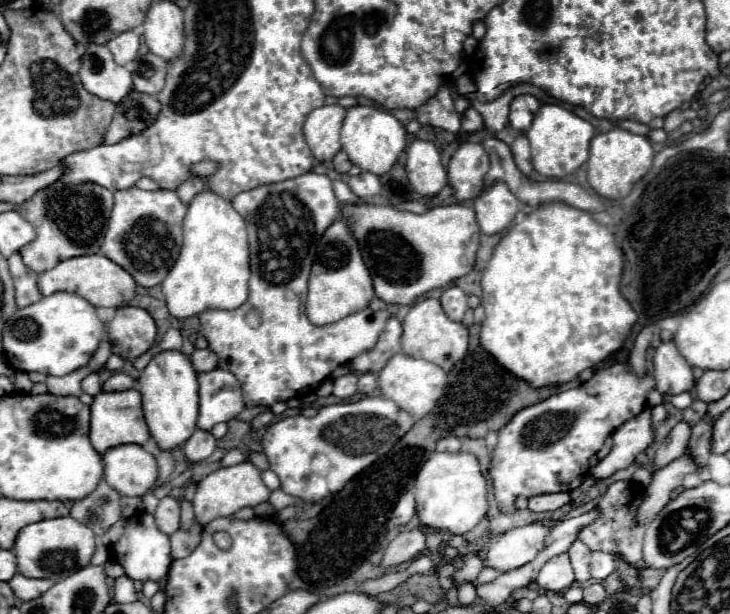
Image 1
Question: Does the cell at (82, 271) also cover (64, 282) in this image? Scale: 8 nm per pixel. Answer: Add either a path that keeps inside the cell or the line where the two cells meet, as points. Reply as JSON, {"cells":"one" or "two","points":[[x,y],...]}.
{"cells":"one","points":[[62,278]]}

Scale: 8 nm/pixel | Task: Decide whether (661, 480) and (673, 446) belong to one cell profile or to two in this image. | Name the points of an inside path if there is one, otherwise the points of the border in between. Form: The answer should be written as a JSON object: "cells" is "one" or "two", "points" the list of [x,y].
{"cells":"two","points":[[654,470],[664,468],[668,463],[675,461],[687,452]]}

